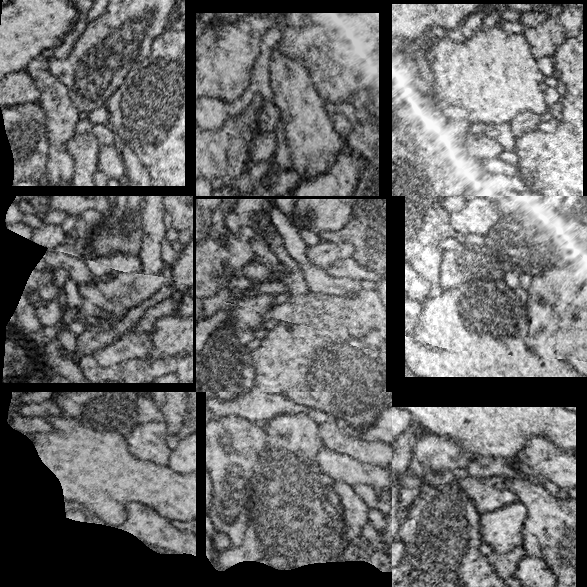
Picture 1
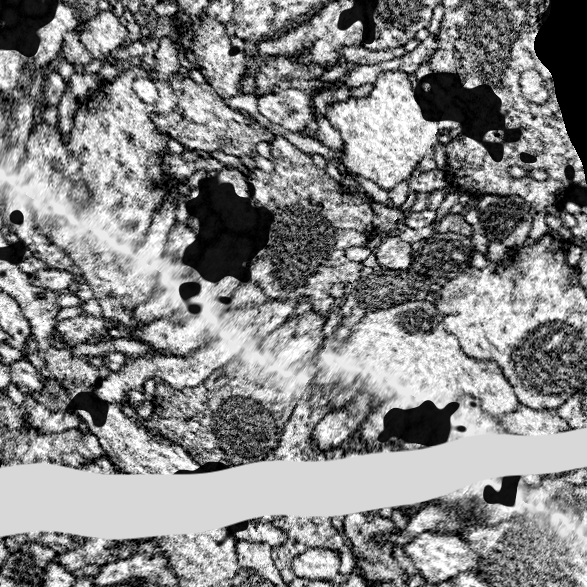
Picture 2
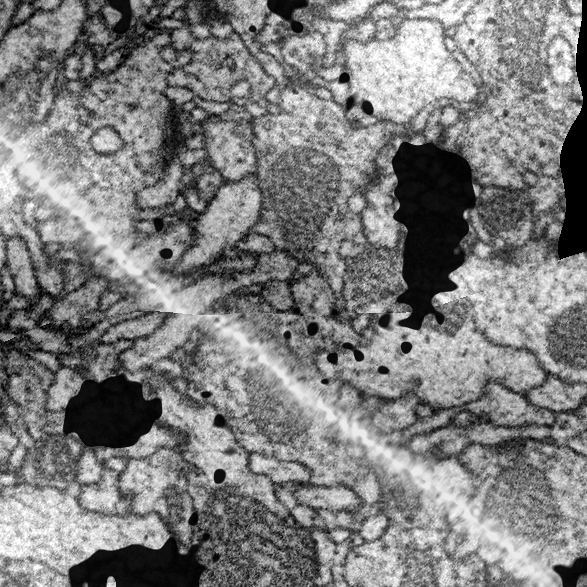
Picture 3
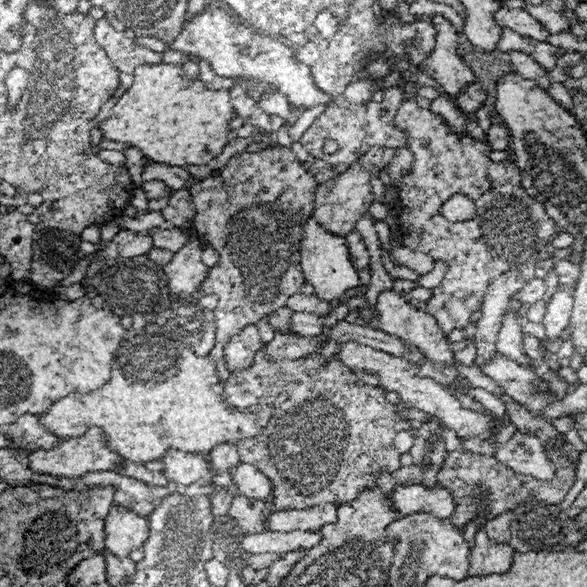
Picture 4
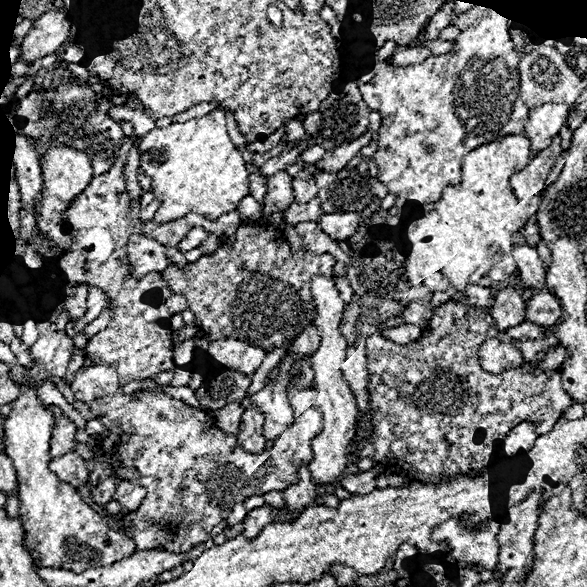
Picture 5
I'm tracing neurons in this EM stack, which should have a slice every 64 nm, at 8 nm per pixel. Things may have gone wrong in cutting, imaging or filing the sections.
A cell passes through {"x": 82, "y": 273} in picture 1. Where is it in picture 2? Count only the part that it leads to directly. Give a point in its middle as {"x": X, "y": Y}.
{"x": 23, "y": 373}

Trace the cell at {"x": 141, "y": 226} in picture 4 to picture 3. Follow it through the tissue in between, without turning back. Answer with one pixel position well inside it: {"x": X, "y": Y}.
{"x": 382, "y": 224}

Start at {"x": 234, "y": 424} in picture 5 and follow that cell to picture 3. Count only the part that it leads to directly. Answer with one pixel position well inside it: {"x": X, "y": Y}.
{"x": 193, "y": 201}

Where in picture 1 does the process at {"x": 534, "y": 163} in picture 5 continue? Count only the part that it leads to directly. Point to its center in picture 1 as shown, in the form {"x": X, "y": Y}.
{"x": 542, "y": 459}

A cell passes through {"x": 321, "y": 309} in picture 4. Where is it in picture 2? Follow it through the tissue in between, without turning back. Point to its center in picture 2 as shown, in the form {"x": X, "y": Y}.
{"x": 243, "y": 295}

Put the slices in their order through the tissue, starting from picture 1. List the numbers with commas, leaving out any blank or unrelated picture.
1, 4, 3, 2, 5

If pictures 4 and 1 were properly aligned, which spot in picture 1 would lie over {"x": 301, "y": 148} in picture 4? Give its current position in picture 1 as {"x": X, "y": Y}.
{"x": 371, "y": 97}

